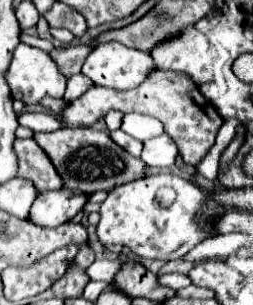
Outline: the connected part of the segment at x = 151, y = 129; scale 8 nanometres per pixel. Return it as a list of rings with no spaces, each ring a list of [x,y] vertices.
[[[124,114],[122,130],[140,142],[164,132],[160,120],[154,120],[150,116],[142,116],[142,114]]]

